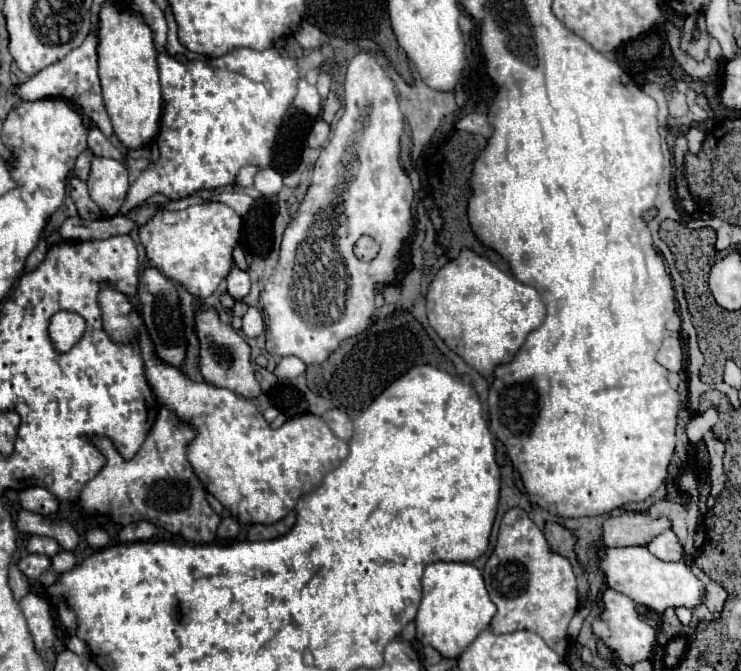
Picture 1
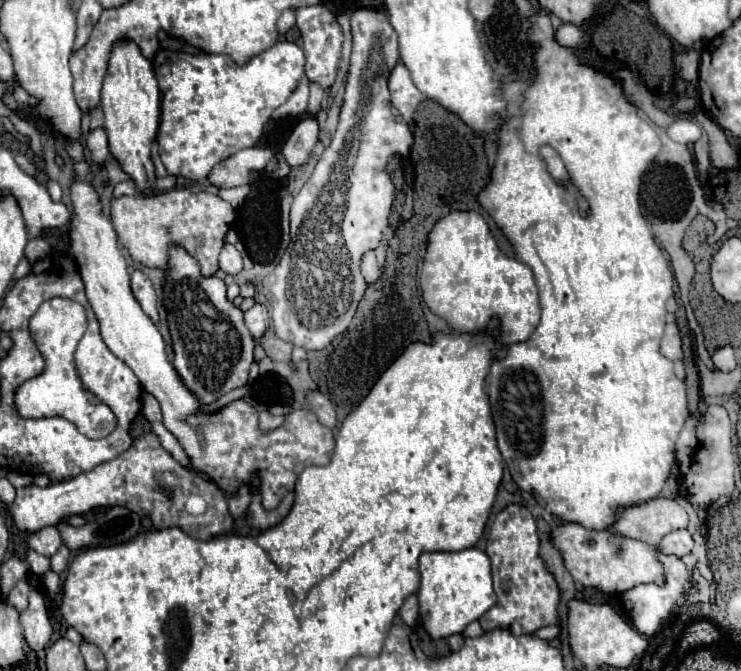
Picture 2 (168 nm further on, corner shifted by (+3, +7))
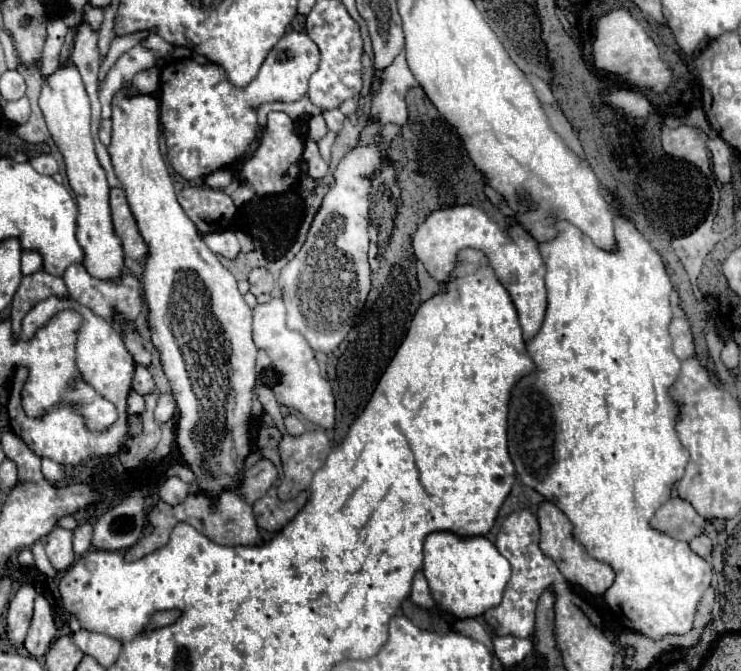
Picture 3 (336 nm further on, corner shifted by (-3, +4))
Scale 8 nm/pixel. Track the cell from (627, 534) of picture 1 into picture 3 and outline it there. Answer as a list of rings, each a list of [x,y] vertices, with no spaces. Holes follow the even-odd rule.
[[[672,497],[654,513],[650,525],[652,529],[666,533],[674,539],[688,541],[704,531],[706,521],[702,525],[702,517],[694,511],[694,507],[688,501],[680,497]]]

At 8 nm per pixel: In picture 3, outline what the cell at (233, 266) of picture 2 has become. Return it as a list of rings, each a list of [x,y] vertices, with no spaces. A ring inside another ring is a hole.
[[[224,231],[224,233],[210,233],[204,237],[206,245],[210,247],[212,253],[222,255],[226,259],[236,259],[240,253],[240,243],[236,239],[236,235],[232,231]]]

